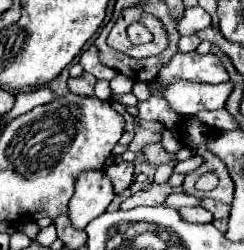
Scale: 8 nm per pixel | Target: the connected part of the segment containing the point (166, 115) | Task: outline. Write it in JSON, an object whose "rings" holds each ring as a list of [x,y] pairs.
{"rings":[[[153,95],[153,97],[149,97],[147,101],[143,101],[143,103],[139,103],[137,105],[137,109],[139,109],[139,119],[141,121],[165,121],[165,125],[169,127],[169,129],[177,129],[177,125],[181,125],[181,115],[177,115],[175,111],[171,111],[171,107],[169,107],[169,103],[165,103],[165,99],[163,97],[157,97],[157,95]]]}

